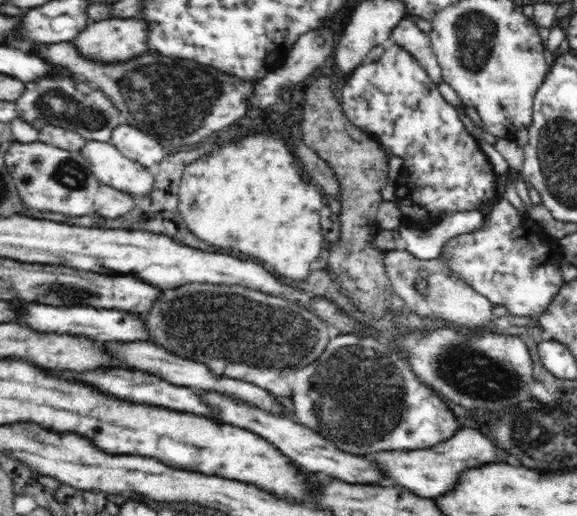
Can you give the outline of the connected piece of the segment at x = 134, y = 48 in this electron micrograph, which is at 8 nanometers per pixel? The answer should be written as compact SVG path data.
M112 17L106 20L90 22L72 44L76 45L82 56L102 61L102 63L121 63L147 54L149 50L148 23L142 19L123 19Z

